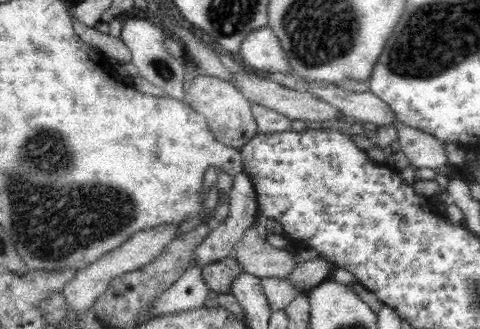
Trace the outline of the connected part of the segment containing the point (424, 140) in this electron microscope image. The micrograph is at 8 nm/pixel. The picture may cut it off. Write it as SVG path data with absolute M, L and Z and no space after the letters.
M395 119L392 124L397 128L396 138L400 142L400 150L413 167L435 170L448 165L443 141L419 129L405 126L399 120Z

